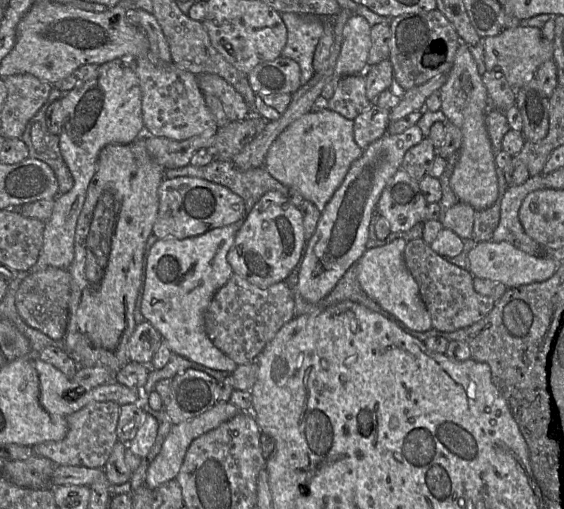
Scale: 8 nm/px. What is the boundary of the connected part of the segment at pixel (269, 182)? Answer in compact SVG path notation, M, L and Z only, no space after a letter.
M213 159L209 164L201 167L189 164L165 171L166 176L187 174L224 186L240 196L245 204L246 215L268 191L278 191L288 197L288 187L277 181L265 167L241 171L231 161Z

